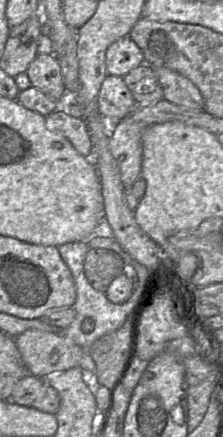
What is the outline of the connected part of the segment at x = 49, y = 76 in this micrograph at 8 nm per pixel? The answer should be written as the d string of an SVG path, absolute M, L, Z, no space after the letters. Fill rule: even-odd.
M38 54L26 74L33 87L57 104L62 104L68 98L61 67L54 54Z

